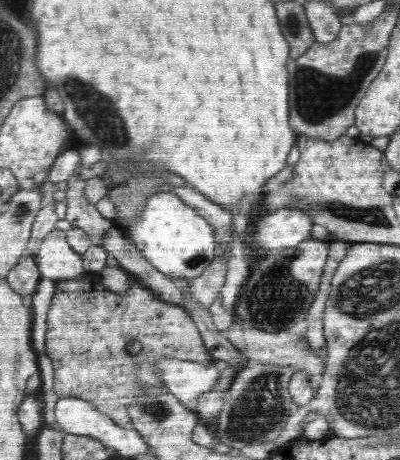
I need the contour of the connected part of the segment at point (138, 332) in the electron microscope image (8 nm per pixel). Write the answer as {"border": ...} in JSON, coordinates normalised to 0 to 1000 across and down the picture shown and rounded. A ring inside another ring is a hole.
{"border":[[[215,591],[205,604],[138,611],[138,637],[130,646],[130,659],[133,661],[125,661],[125,672],[120,672],[118,678],[118,728],[113,735],[113,754],[120,778],[130,785],[135,800],[135,852],[148,863],[195,861],[195,865],[203,865],[215,874],[225,874],[225,878],[233,878],[260,904],[268,904],[275,913],[290,917],[295,926],[303,926],[315,935],[333,933],[330,922],[325,922],[320,887],[325,887],[335,874],[345,874],[345,870],[350,870],[350,861],[355,861],[355,848],[360,848],[360,843],[375,843],[373,854],[388,859],[400,857],[405,850],[415,850],[410,828],[390,817],[390,800],[385,800],[385,791],[390,791],[395,783],[410,783],[410,778],[468,780],[470,785],[500,789],[515,798],[530,793],[538,785],[533,774],[525,770],[525,763],[513,754],[508,735],[473,680],[453,665],[418,661],[415,657],[398,652],[395,646],[385,641],[385,635],[360,624],[360,620],[355,620],[350,611],[338,609],[335,602],[328,602],[320,626],[308,637],[265,628],[265,624],[260,624],[260,615],[255,615],[255,602],[250,602],[248,591]],[[325,743],[350,743],[350,748],[355,748],[355,761],[350,761],[345,770],[325,770],[325,765],[320,765],[320,748],[325,748]]]}

